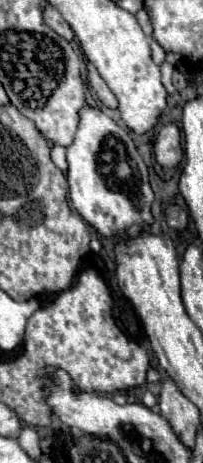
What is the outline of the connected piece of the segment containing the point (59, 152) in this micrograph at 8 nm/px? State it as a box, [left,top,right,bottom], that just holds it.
[51,143,67,173]

